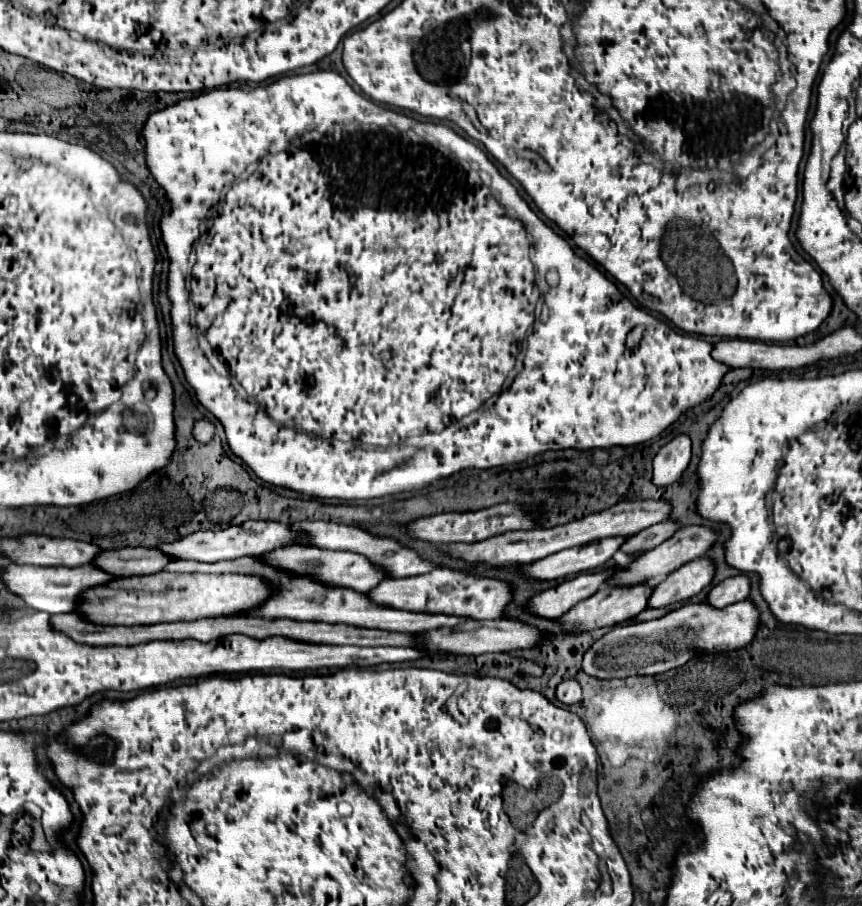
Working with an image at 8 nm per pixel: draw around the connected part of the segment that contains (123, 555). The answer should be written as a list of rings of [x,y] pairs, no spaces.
[[[124,547],[116,551],[104,551],[96,557],[98,567],[116,575],[116,577],[132,577],[132,575],[150,575],[164,571],[164,567],[174,561],[164,551],[152,547]]]

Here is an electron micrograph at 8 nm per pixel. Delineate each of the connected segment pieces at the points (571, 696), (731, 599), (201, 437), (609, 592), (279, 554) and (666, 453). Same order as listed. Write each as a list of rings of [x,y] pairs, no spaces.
[[[568,679],[568,681],[562,681],[556,689],[556,697],[560,703],[564,705],[572,705],[572,703],[578,703],[582,699],[582,687],[576,679]]]
[[[740,573],[736,577],[730,577],[730,579],[724,579],[722,583],[718,583],[710,593],[708,593],[708,603],[714,605],[714,607],[726,607],[730,603],[736,603],[736,601],[742,601],[750,595],[750,577]]]
[[[206,419],[196,421],[192,433],[194,433],[194,439],[196,439],[196,441],[200,441],[200,443],[208,443],[208,441],[214,437],[214,425],[212,425],[210,421],[206,421]]]
[[[636,583],[636,587],[602,587],[596,595],[584,599],[582,603],[574,605],[566,615],[560,617],[562,621],[562,629],[564,631],[590,631],[590,629],[598,629],[598,627],[610,627],[622,621],[628,621],[632,617],[636,617],[642,609],[646,609],[648,603],[648,595],[652,593],[652,583]]]
[[[280,547],[270,553],[264,553],[262,559],[274,567],[282,567],[286,571],[300,573],[300,575],[312,575],[322,583],[352,587],[362,593],[368,593],[372,591],[372,587],[378,587],[384,579],[390,579],[384,569],[378,569],[372,561],[364,559],[364,555],[356,555],[352,551],[328,551],[318,547]]]
[[[686,435],[674,437],[654,457],[654,477],[652,477],[652,483],[656,487],[670,487],[688,469],[690,459],[692,459],[690,439]]]

